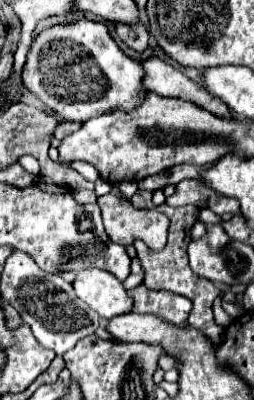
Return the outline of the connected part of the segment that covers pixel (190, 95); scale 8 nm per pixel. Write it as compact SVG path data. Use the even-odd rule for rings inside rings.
M150 57L142 65L146 69L144 87L148 91L154 91L162 97L180 97L184 101L192 101L198 107L202 107L214 115L220 115L224 119L232 117L226 103L222 103L218 97L210 95L204 87L200 87L198 83L188 79L182 71L174 69L170 63L166 63L158 57Z

